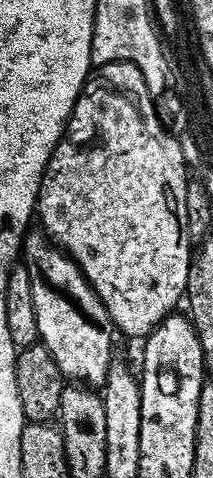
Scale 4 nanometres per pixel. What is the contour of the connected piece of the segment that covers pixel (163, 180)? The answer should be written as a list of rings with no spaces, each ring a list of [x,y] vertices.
[[[112,61],[106,65],[98,65],[85,79],[85,86],[81,88],[81,95],[77,98],[69,121],[65,124],[63,139],[57,142],[53,153],[49,156],[45,173],[41,177],[41,190],[37,193],[35,217],[38,222],[41,220],[40,228],[45,236],[58,249],[64,249],[80,267],[93,290],[99,295],[103,307],[107,307],[107,315],[112,319],[114,326],[120,332],[122,329],[127,336],[138,339],[148,337],[155,326],[160,325],[174,312],[179,297],[186,294],[185,288],[189,282],[191,244],[188,237],[185,194],[187,174],[185,175],[185,153],[177,141],[180,140],[174,134],[167,132],[159,123],[153,106],[153,96],[147,91],[147,83],[135,63]]]

